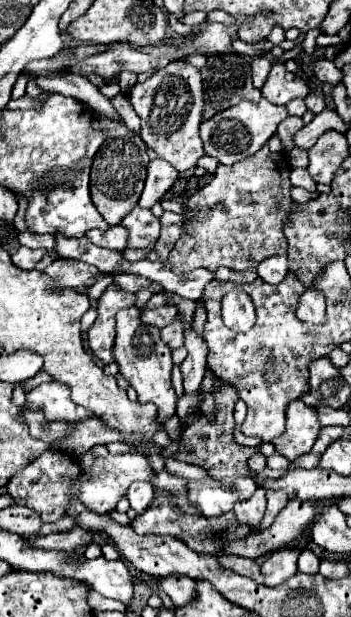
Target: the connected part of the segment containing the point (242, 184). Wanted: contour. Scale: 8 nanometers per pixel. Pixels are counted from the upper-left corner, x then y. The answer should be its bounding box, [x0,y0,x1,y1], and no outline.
[169,146,293,274]

